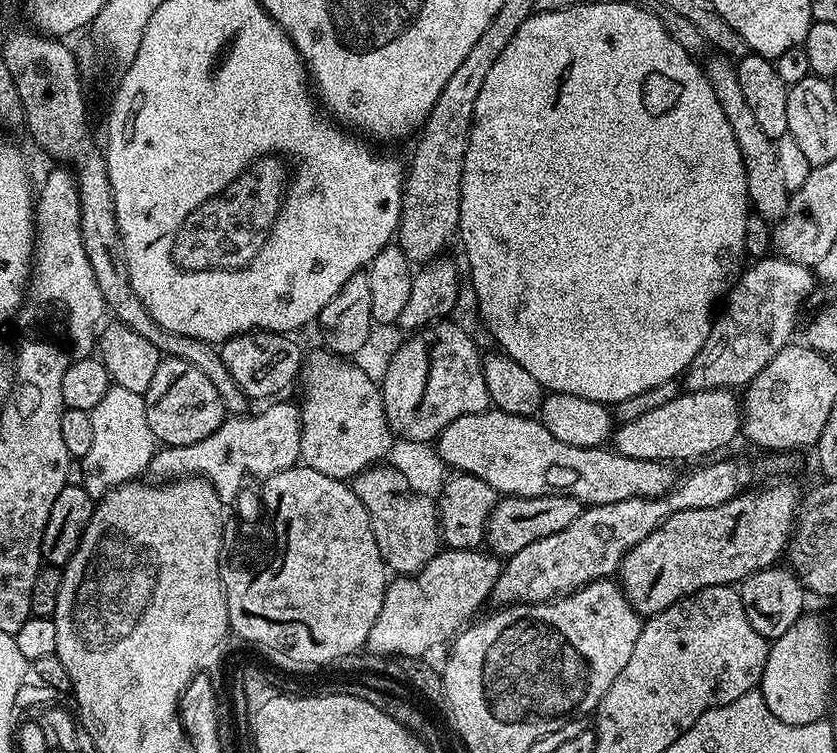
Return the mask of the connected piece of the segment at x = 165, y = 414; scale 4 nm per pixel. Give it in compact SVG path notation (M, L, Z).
M177 356L161 359L150 381L150 390L144 392L143 398L150 430L161 445L169 448L202 442L226 418L224 403L218 398L218 390L214 390L214 382L198 366L190 366L190 362Z

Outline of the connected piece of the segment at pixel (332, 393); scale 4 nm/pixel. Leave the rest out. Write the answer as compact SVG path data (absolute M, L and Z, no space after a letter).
M319 350L305 359L298 377L304 395L300 409L300 460L303 467L318 470L335 480L351 481L353 476L373 467L392 448L394 437L384 409L384 393L351 359Z

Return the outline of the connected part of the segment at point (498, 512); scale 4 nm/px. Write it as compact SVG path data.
M506 496L496 501L496 508L488 519L486 544L497 557L507 558L518 554L522 546L538 542L538 538L550 538L558 530L566 530L582 511L579 500L569 496Z

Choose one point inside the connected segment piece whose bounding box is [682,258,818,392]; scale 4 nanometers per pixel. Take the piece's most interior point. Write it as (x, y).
(759, 317)

